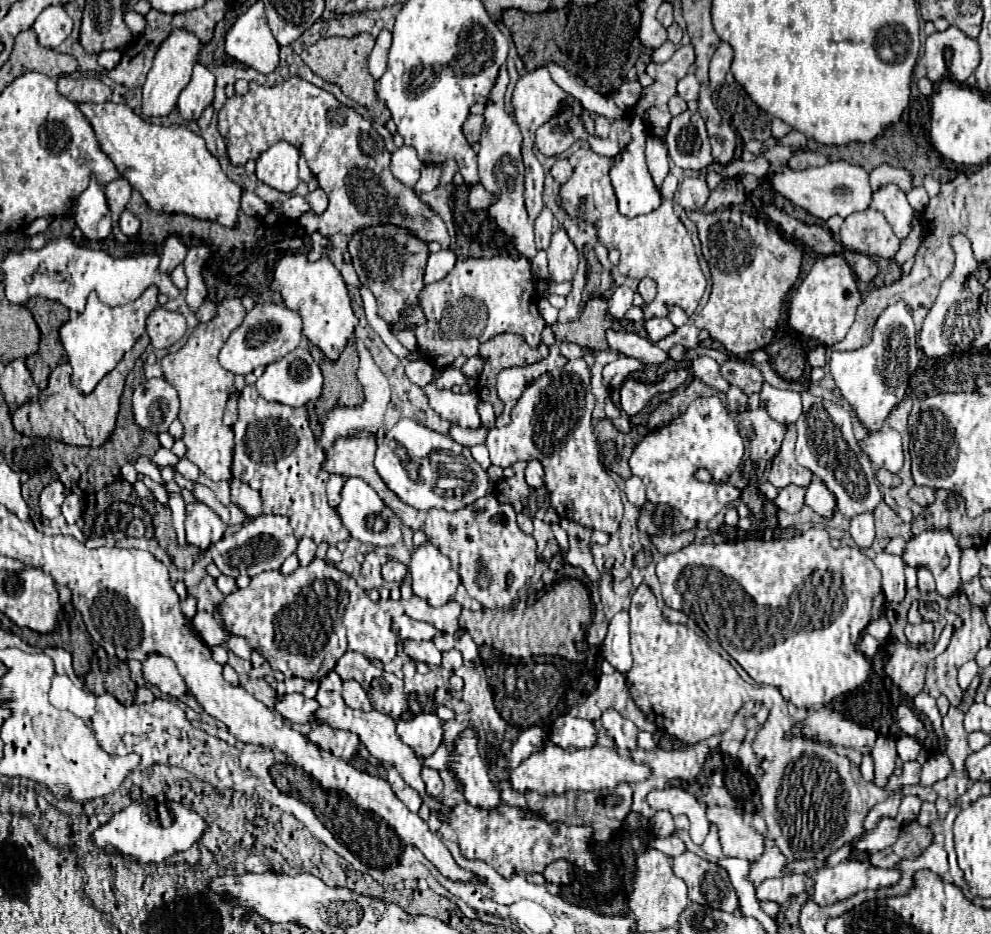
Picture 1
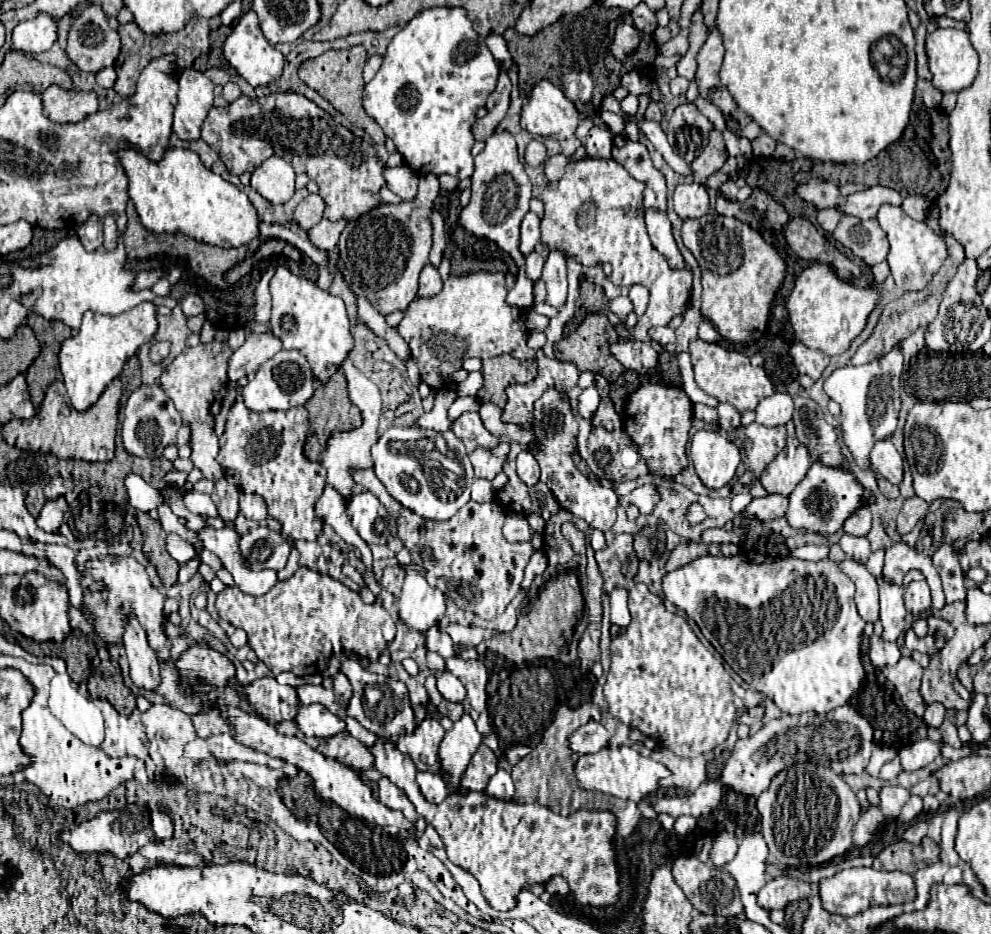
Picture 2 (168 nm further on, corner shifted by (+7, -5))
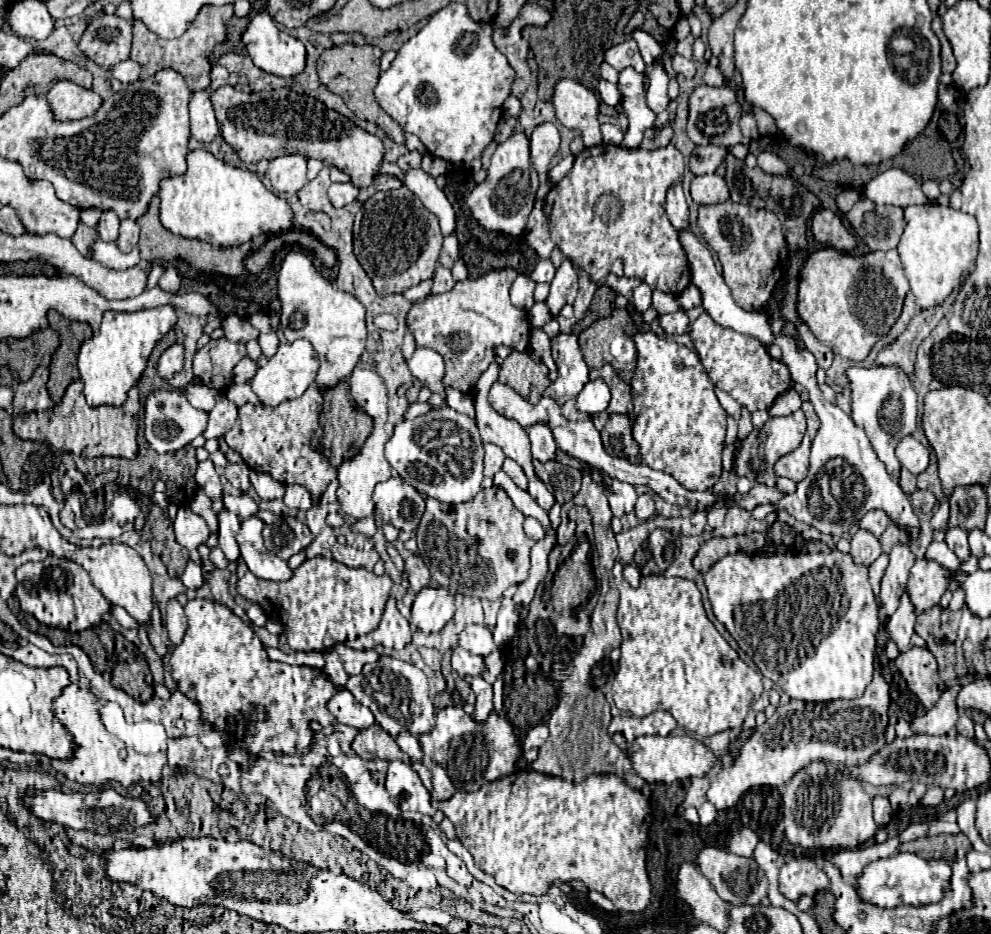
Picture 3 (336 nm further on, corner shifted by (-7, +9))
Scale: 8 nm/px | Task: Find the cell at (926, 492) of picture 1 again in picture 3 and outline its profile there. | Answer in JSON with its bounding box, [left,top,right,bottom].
[910,490,936,512]

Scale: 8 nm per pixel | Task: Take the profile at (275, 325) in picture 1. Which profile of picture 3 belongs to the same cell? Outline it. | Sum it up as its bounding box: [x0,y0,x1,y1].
[234,358,256,384]

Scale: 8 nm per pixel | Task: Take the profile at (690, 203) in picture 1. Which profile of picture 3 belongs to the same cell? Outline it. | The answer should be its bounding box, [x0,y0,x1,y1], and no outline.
[690,174,730,204]

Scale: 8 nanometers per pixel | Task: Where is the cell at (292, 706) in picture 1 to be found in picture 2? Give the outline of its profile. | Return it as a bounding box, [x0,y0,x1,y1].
[294,704,344,738]

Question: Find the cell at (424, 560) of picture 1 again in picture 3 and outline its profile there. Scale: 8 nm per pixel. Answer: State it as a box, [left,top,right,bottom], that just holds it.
[412,588,454,634]

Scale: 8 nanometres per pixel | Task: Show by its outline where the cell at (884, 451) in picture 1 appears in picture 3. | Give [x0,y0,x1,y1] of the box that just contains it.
[896,436,930,476]

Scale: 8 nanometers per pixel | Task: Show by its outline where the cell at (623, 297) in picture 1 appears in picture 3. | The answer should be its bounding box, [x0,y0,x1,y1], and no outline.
[632,284,652,312]

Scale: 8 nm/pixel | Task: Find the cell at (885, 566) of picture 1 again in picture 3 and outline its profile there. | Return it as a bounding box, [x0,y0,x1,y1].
[886,594,916,652]

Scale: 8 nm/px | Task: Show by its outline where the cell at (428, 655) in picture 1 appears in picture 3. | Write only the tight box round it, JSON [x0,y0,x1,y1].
[452,646,486,676]

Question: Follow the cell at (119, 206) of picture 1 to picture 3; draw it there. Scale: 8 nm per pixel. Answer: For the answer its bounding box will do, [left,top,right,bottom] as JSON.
[116,220,140,252]

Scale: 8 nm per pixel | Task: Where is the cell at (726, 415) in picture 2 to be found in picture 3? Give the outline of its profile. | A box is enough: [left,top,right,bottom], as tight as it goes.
[738,408,752,440]

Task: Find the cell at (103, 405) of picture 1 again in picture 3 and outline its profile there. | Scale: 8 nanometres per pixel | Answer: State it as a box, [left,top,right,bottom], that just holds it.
[14,380,140,458]

